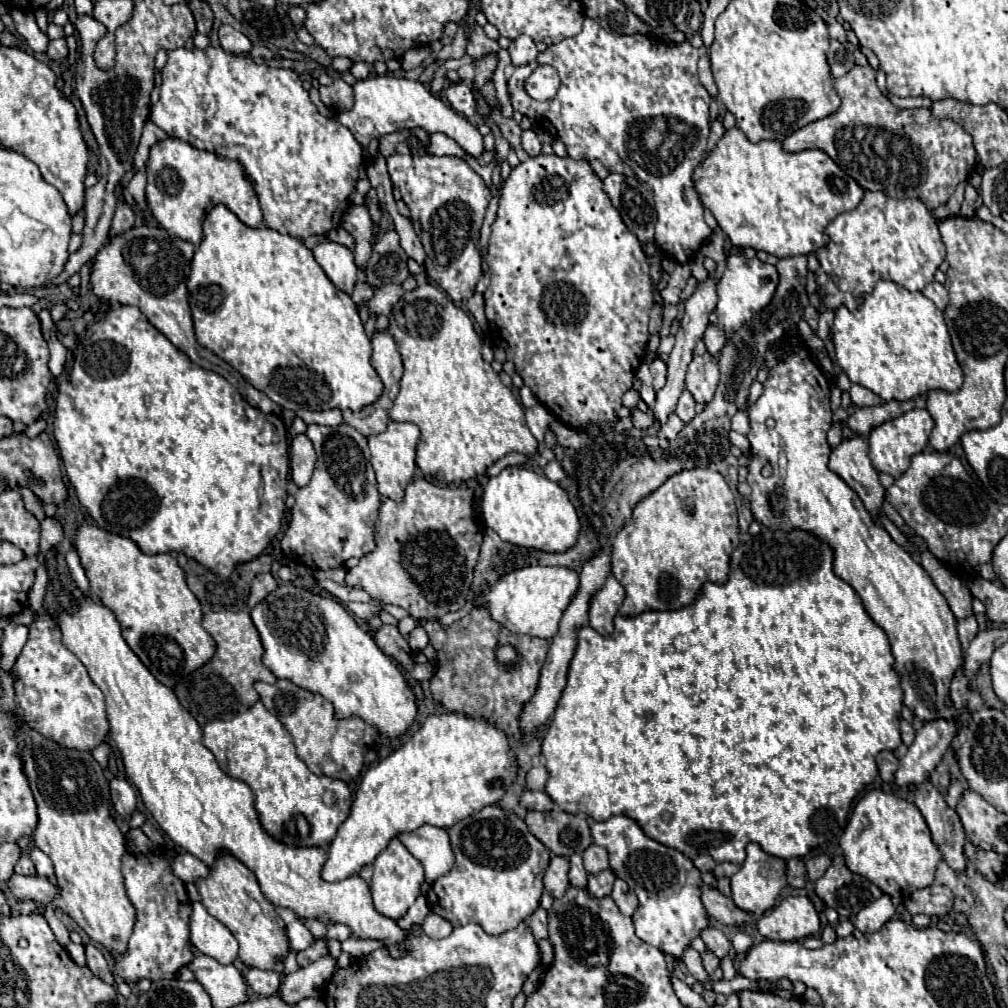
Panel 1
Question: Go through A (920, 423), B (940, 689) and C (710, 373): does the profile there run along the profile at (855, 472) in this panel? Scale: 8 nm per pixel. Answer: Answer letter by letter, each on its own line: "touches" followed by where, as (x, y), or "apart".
A: touches (870, 458)
B: touches (850, 488)
C: apart

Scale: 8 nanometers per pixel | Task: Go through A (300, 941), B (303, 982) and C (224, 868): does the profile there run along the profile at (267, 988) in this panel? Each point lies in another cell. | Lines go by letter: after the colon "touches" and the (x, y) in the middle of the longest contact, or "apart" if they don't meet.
A: apart
B: touches (279, 984)
C: touches (266, 970)

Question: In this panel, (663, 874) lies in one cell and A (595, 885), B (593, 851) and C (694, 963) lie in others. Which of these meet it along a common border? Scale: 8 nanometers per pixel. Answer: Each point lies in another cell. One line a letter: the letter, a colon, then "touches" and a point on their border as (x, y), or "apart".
A: touches (613, 872)
B: touches (606, 851)
C: touches (682, 952)

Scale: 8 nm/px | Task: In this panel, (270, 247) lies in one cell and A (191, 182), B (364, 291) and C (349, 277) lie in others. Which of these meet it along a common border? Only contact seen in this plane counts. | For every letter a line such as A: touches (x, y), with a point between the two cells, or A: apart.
A: touches (232, 213)
B: touches (352, 300)
C: touches (327, 275)

